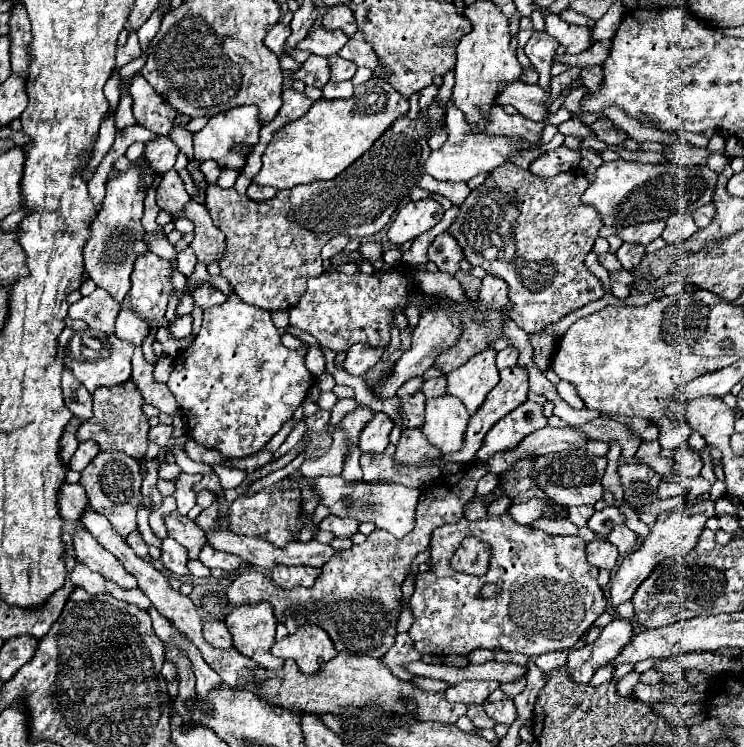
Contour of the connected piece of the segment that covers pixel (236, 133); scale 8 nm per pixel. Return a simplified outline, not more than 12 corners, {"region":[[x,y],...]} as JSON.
{"region":[[239,106],[209,118],[193,134],[195,158],[229,162],[229,146],[257,144],[259,110]]}

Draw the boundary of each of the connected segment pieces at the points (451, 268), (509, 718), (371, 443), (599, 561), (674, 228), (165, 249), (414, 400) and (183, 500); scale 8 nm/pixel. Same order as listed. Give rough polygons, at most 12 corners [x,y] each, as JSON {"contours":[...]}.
{"contours":[[[439,234],[429,260],[455,274],[463,252],[453,236]],[[509,698],[489,702],[487,716],[497,724],[511,726],[517,720]],[[383,412],[359,434],[361,452],[383,452],[393,422]],[[589,542],[587,560],[613,570],[619,552],[611,542]],[[673,214],[661,238],[667,244],[697,232],[691,214]],[[147,234],[149,252],[175,260],[177,250],[165,236]],[[423,378],[407,380],[399,390],[405,428],[421,428],[425,416]],[[181,472],[175,482],[175,500],[179,514],[195,506],[193,486],[201,474]]]}

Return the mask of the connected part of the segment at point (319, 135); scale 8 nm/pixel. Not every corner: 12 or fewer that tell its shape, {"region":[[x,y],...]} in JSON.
{"region":[[381,78],[275,132],[253,182],[331,180],[399,116]]}

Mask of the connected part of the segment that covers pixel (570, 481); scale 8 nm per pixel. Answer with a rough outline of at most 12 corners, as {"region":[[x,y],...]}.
{"region":[[587,450],[533,460],[535,484],[571,508],[603,496],[607,456]]}

